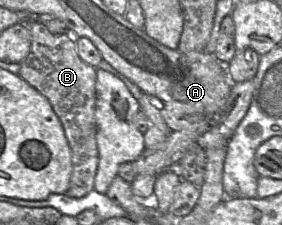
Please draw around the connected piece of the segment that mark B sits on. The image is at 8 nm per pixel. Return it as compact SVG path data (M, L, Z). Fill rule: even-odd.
M26 18L21 23L31 34L31 48L20 63L18 74L43 94L60 119L71 149L72 173L66 195L80 198L94 189L99 163L96 141L96 69L78 55L71 34L53 34L39 18Z

